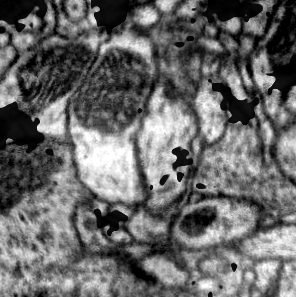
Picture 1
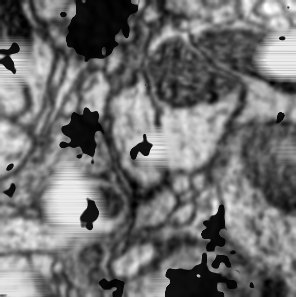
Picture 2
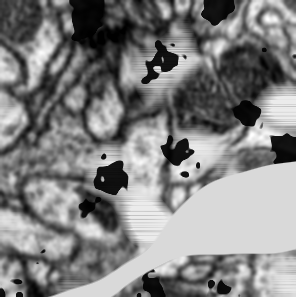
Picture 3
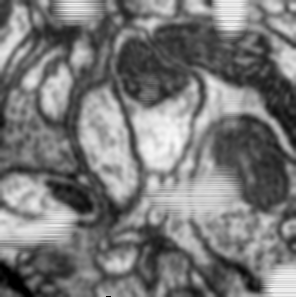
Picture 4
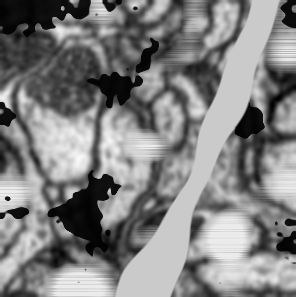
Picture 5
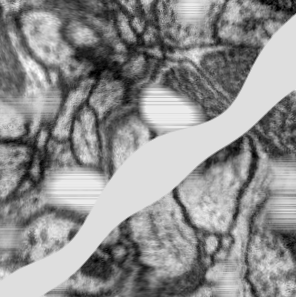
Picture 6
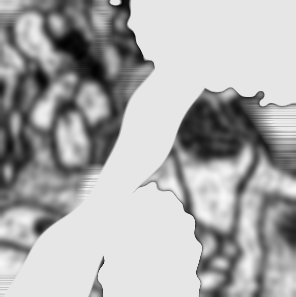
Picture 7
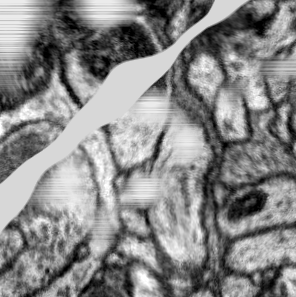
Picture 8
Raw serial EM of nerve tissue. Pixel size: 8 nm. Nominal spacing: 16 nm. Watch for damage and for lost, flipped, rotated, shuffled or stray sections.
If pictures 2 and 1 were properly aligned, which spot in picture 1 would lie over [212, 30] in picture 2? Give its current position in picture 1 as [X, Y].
[79, 43]

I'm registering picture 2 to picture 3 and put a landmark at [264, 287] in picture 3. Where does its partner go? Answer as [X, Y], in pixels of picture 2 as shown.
[234, 222]

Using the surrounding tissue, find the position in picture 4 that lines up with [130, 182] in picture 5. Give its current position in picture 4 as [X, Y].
[106, 164]

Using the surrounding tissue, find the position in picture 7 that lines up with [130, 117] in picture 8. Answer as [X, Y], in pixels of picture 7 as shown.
[221, 173]

